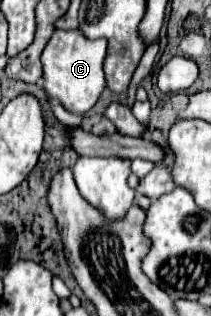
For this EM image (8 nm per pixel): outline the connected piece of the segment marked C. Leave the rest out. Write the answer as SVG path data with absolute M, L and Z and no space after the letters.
M56 29L46 49L42 51L42 71L44 71L44 91L58 99L70 113L86 113L94 107L100 93L106 89L106 79L102 63L106 57L106 39L86 39L78 29L62 31Z

